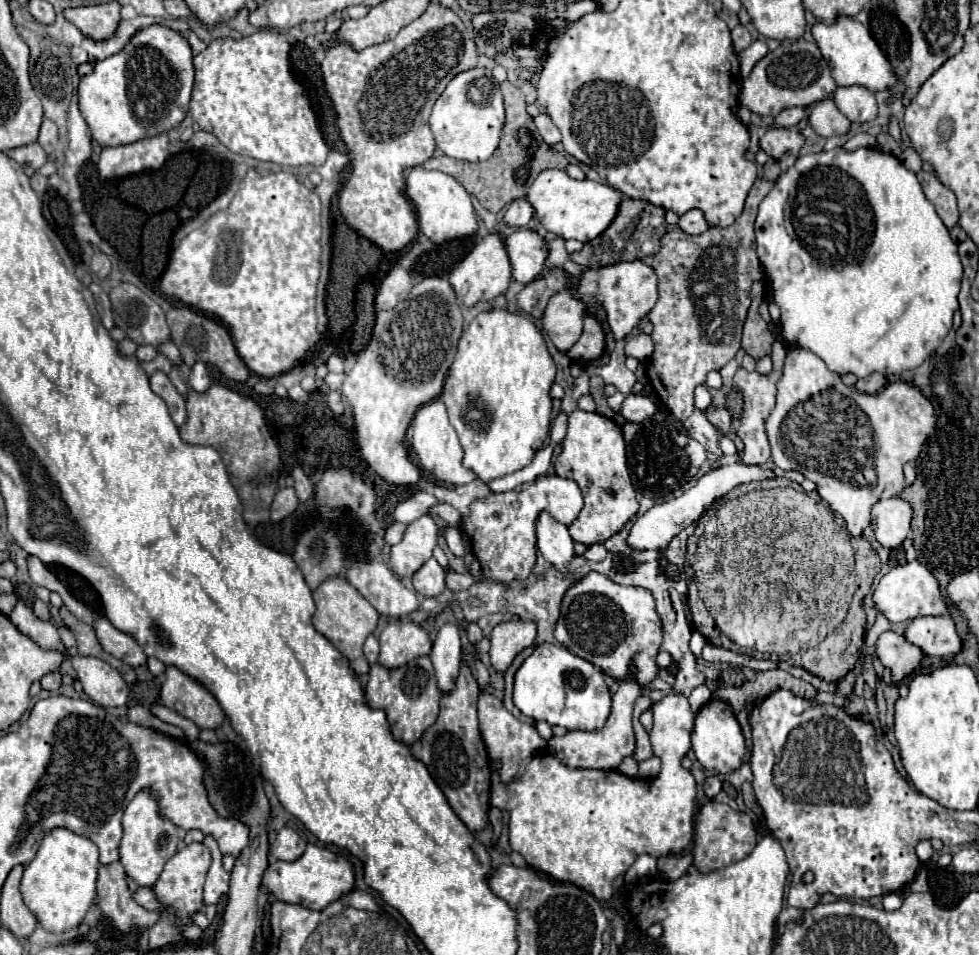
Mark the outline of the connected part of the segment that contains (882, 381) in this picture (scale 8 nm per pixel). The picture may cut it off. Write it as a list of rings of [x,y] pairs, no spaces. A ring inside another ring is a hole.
[[[872,373],[864,379],[858,379],[856,383],[856,389],[862,391],[862,393],[868,393],[868,395],[876,395],[884,385],[888,383],[888,377],[882,375],[882,373]]]

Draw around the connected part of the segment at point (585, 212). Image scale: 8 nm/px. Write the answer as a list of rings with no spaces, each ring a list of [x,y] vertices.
[[[548,169],[548,171],[542,171],[532,183],[532,187],[528,189],[528,199],[536,209],[536,219],[550,233],[562,239],[578,239],[586,243],[586,239],[588,241],[596,239],[616,219],[622,193],[608,183],[590,181],[590,179],[576,181],[560,169]]]

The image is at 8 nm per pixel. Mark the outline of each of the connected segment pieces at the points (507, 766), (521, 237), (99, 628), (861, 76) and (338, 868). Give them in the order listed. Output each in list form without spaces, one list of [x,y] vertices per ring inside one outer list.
[[[480,691],[480,697],[478,697],[478,721],[480,721],[480,731],[482,731],[482,739],[486,743],[488,755],[492,759],[500,759],[502,761],[500,775],[502,775],[504,783],[508,783],[510,779],[516,777],[520,761],[524,757],[534,755],[534,753],[542,751],[546,747],[546,741],[536,733],[534,725],[518,721],[512,713],[506,711],[502,701],[496,699],[494,695],[490,695],[488,691]]]
[[[518,229],[506,237],[506,249],[512,263],[512,277],[518,283],[534,281],[542,271],[548,257],[548,241],[532,229]]]
[[[98,617],[94,621],[94,631],[96,631],[96,637],[98,637],[100,645],[104,647],[104,651],[114,655],[122,663],[126,663],[130,667],[138,667],[138,665],[146,663],[146,655],[144,655],[142,647],[136,643],[136,639],[120,629],[116,629],[106,617]]]
[[[838,15],[836,21],[830,25],[816,21],[812,25],[812,37],[816,39],[824,59],[828,61],[828,67],[834,73],[832,77],[834,77],[836,85],[840,85],[840,87],[862,85],[870,91],[882,91],[882,89],[888,89],[896,83],[892,65],[882,55],[880,47],[876,45],[876,41],[870,35],[870,31],[860,21],[854,21],[848,15]]]
[[[308,845],[304,855],[296,861],[272,861],[262,877],[262,885],[284,903],[298,903],[308,909],[322,909],[328,903],[340,899],[354,887],[354,873],[350,861],[340,857],[338,853],[322,847]]]

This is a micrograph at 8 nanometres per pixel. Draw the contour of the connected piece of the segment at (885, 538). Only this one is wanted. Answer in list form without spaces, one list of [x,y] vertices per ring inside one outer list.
[[[900,497],[880,499],[872,511],[872,529],[880,545],[896,549],[910,533],[912,525],[912,507]]]

